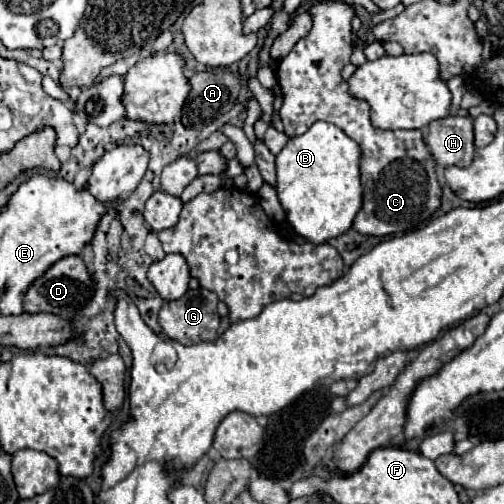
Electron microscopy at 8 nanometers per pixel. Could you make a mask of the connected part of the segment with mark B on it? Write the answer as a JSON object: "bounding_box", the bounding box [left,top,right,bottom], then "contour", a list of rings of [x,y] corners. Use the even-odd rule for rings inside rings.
{"bounding_box":[276,122,362,244],"contour":[[[316,122],[302,136],[290,138],[276,156],[276,192],[292,228],[312,244],[324,244],[348,232],[362,208],[360,146],[338,126]]]}

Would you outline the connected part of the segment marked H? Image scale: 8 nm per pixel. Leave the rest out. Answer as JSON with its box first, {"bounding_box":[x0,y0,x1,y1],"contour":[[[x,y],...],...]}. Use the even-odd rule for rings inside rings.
{"bounding_box":[426,116,474,166],"contour":[[[446,116],[426,128],[426,144],[438,166],[470,166],[474,132],[470,116]]]}

